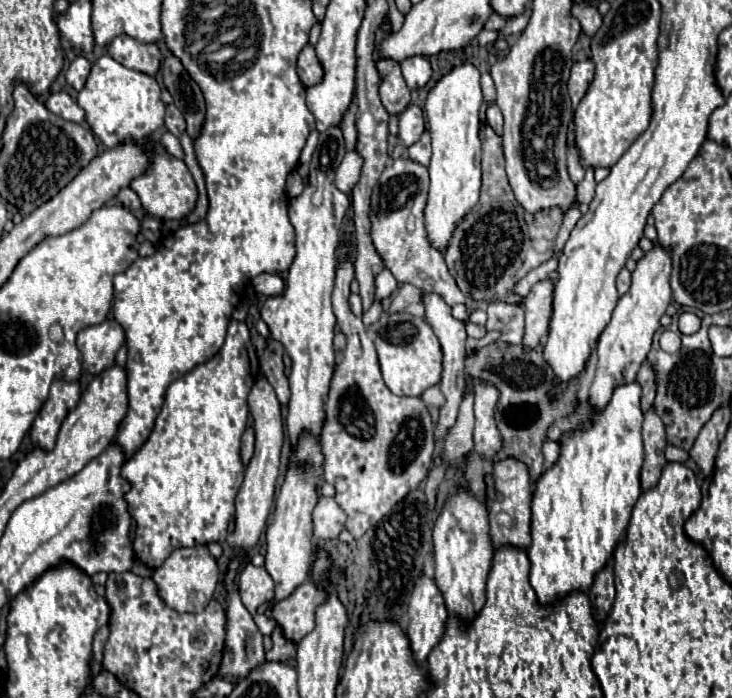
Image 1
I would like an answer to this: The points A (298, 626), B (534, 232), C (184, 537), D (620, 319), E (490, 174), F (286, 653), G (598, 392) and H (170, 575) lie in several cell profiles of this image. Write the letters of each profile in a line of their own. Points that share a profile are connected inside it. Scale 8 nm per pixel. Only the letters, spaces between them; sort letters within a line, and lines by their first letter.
A
B E
C
D G
F
H

